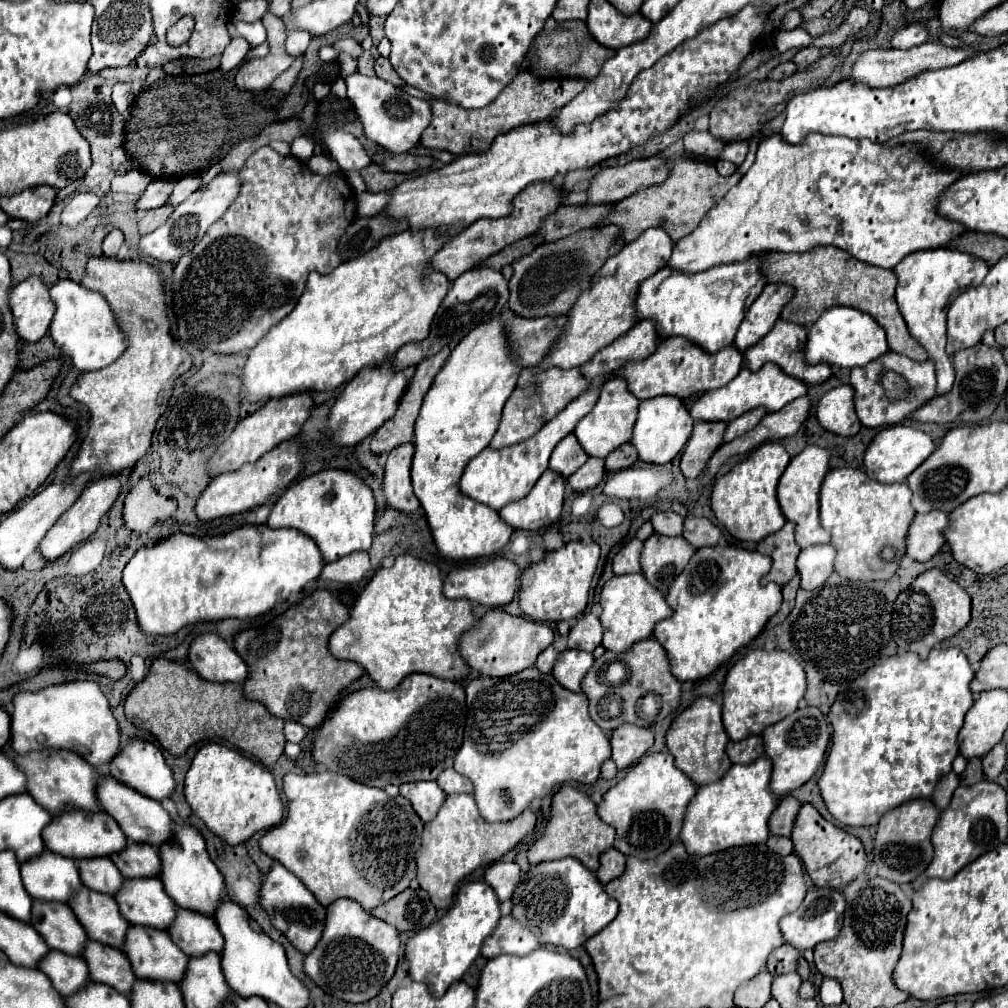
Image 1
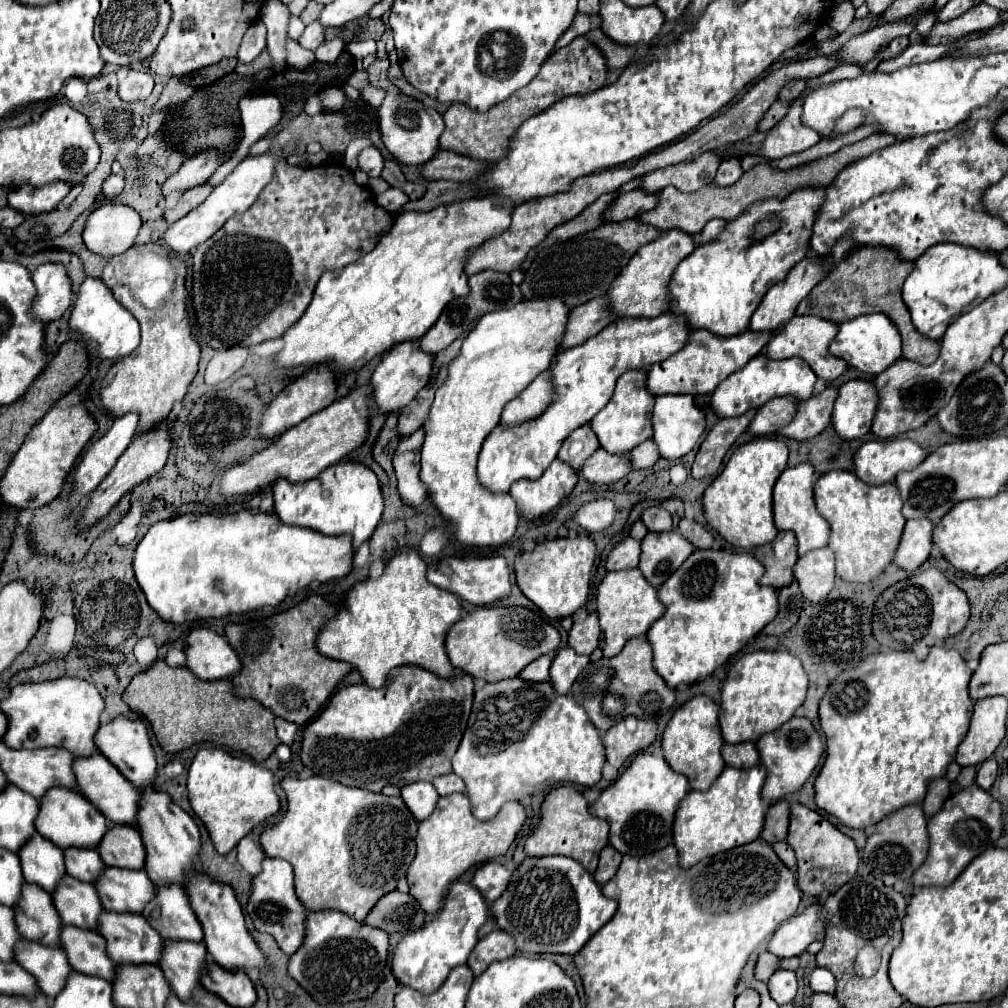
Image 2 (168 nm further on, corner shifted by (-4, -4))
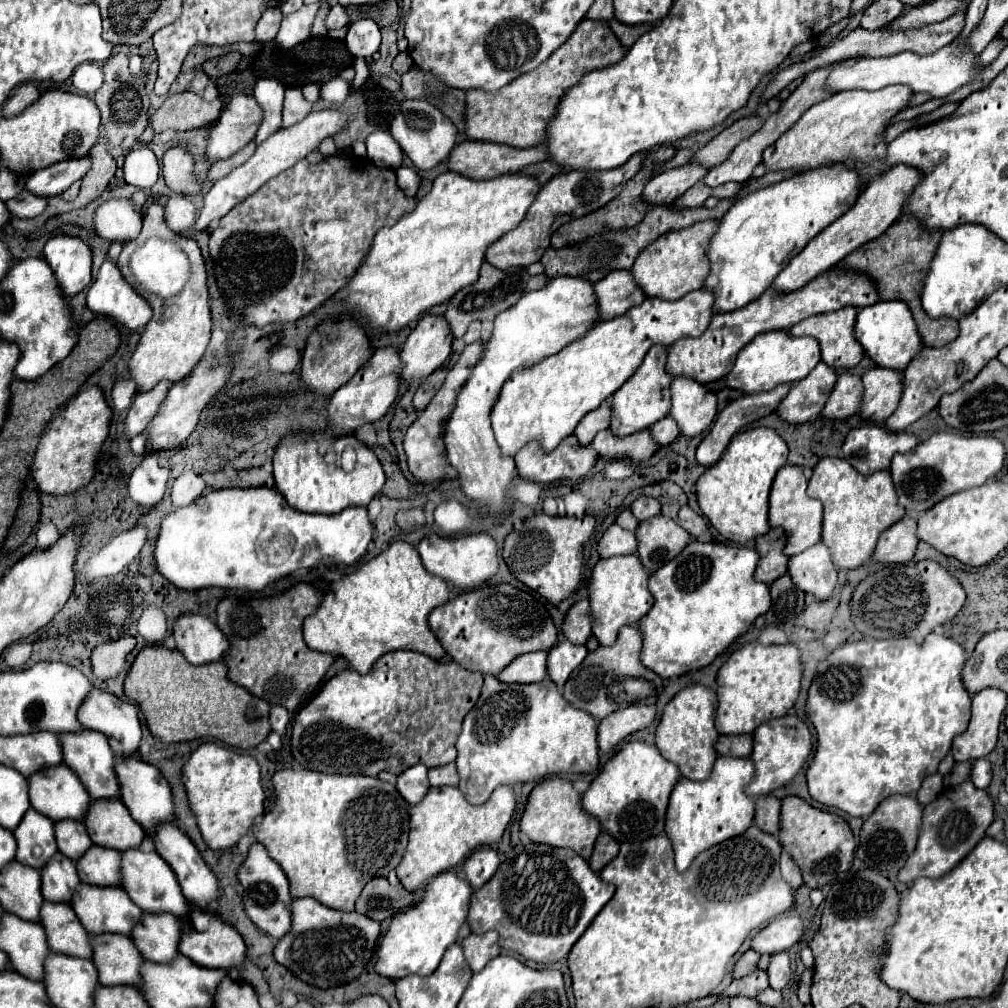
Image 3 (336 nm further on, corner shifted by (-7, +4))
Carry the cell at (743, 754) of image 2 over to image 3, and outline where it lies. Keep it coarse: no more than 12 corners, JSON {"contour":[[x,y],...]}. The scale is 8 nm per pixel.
{"contour":[[719,735],[717,755],[749,757],[751,735]]}

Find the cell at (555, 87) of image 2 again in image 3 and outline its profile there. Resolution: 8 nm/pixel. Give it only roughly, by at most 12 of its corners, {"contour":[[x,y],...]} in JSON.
{"contour":[[583,19],[531,73],[467,91],[467,139],[545,143],[561,97],[623,59],[607,21]]}

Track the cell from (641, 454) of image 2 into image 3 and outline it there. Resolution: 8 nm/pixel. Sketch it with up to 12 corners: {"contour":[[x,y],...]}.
{"contour":[[665,415],[651,427],[659,445],[679,435],[675,419]]}

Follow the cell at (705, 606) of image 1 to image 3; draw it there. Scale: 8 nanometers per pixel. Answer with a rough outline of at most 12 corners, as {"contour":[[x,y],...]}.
{"contour":[[691,541],[649,577],[641,663],[667,679],[771,607],[755,549]]}

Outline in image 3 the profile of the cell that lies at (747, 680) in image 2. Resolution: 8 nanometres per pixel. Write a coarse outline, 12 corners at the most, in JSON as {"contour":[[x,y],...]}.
{"contour":[[791,643],[735,649],[717,673],[717,731],[753,733],[799,695]]}

